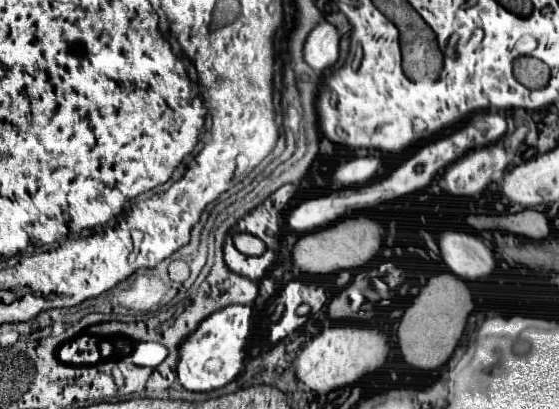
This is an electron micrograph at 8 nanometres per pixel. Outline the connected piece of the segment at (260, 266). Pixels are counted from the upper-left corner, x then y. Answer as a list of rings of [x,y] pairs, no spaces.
[[[268,248],[258,258],[240,258],[240,262],[238,260],[230,260],[230,262],[226,262],[226,266],[234,274],[240,274],[240,276],[250,278],[250,280],[258,280],[258,278],[264,276],[264,272],[268,270],[268,266],[272,266],[274,260],[276,260],[276,248]]]

